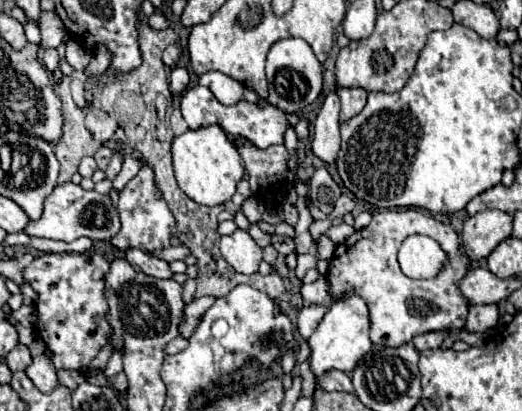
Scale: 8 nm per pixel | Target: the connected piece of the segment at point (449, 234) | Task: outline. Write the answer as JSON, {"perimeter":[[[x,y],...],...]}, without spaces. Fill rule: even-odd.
{"perimeter":[[[383,209],[373,215],[369,227],[355,231],[345,243],[337,245],[331,259],[331,269],[327,281],[335,299],[347,299],[349,295],[359,295],[367,301],[371,311],[371,341],[385,347],[401,347],[409,343],[415,335],[427,331],[453,331],[461,329],[467,321],[469,303],[459,291],[463,275],[471,271],[471,261],[461,249],[459,235],[451,225],[437,221],[423,209]],[[409,235],[429,235],[441,243],[449,253],[449,263],[453,267],[441,271],[433,279],[411,279],[407,277],[399,263],[397,251]]]}

